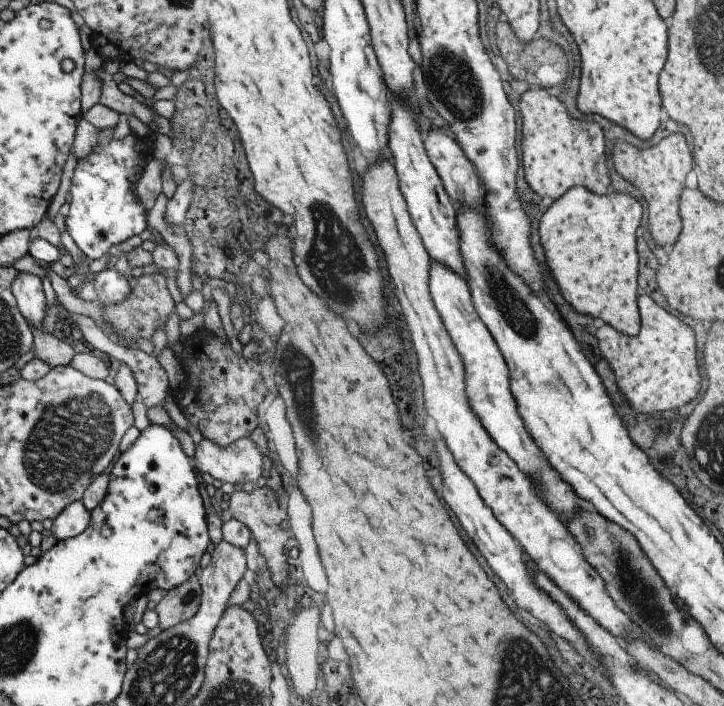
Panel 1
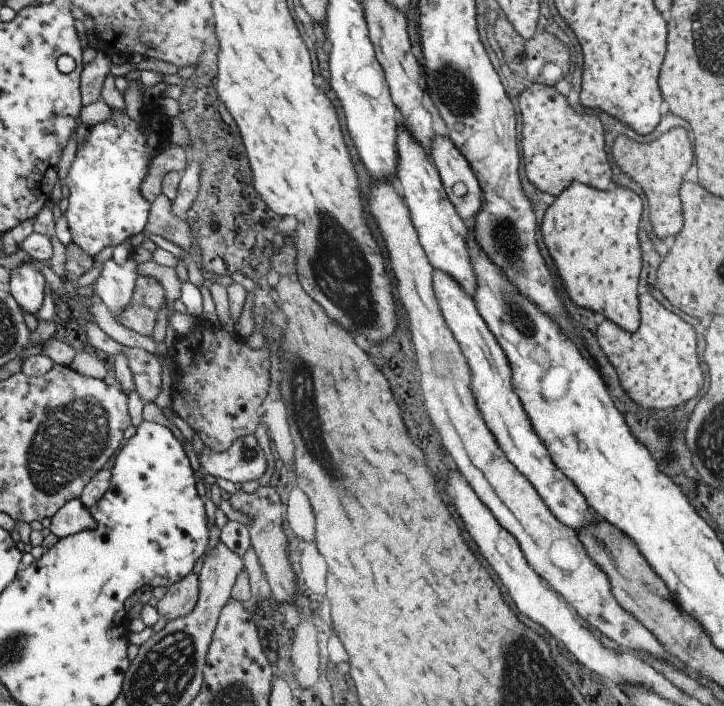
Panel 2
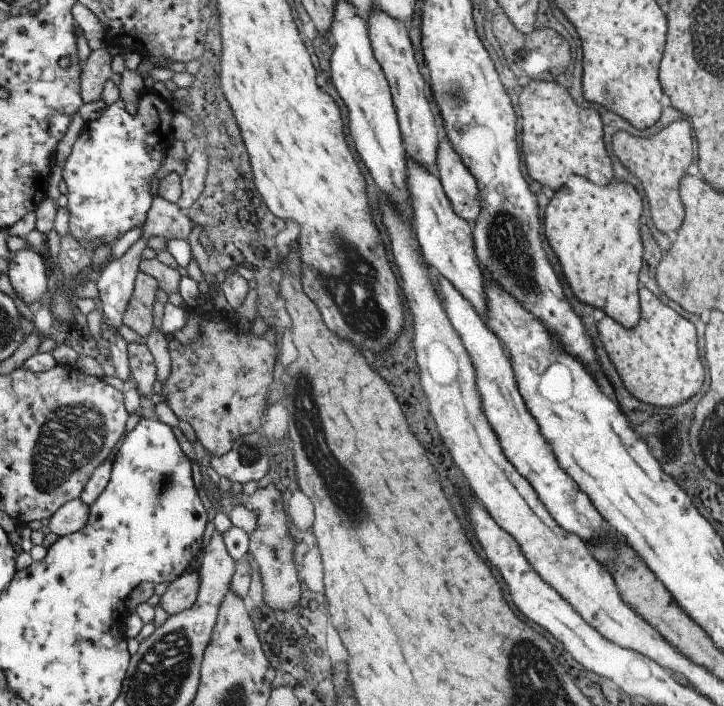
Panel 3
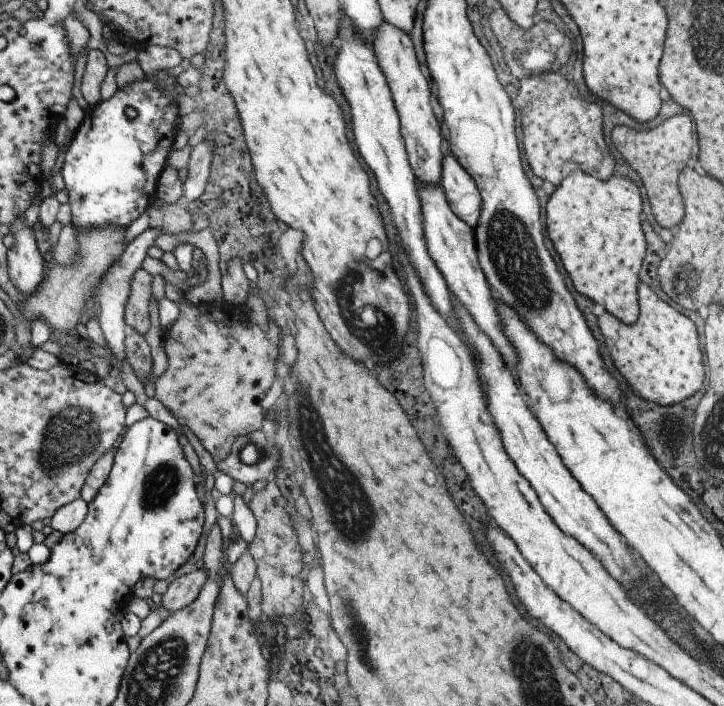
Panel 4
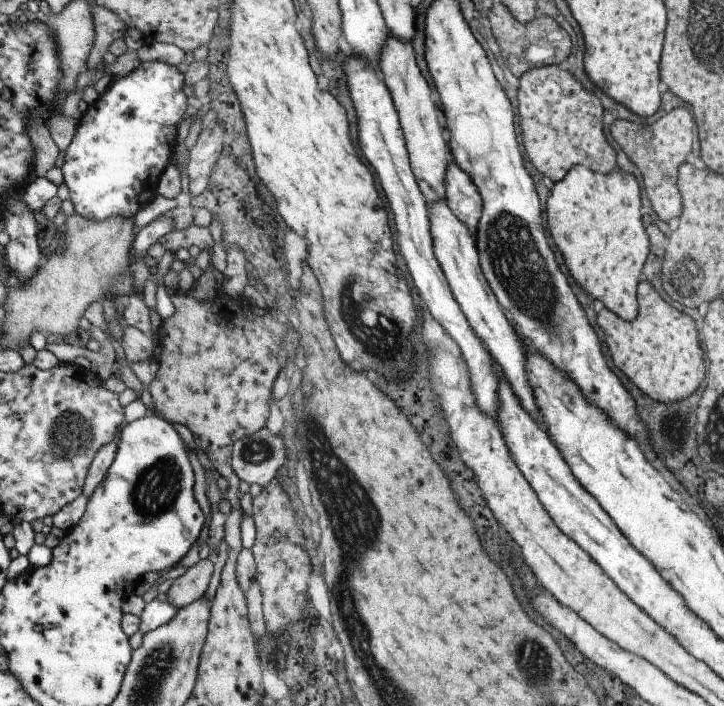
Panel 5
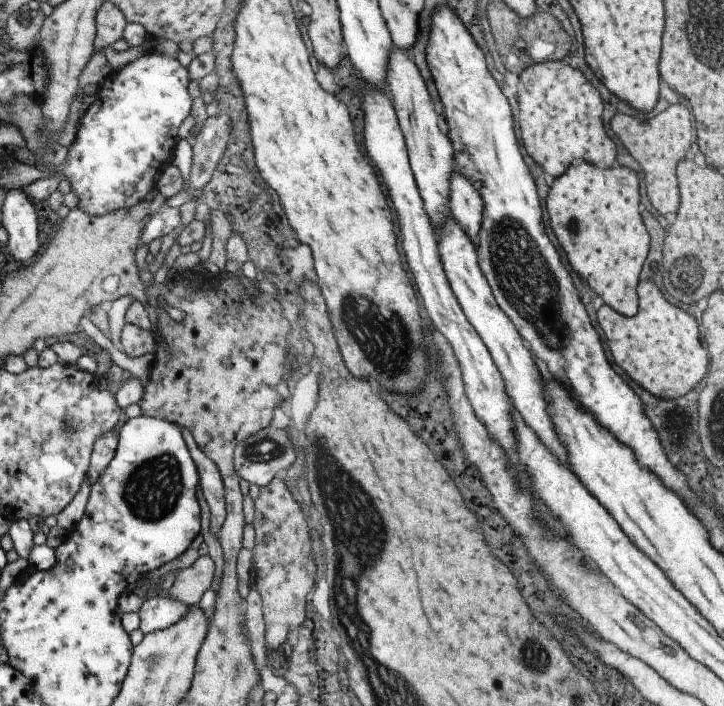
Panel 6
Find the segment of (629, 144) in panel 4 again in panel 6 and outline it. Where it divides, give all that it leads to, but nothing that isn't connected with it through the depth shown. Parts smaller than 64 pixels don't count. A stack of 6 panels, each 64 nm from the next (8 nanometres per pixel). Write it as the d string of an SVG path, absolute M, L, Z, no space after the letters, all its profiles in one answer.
M675 103L663 112L649 117L646 121L638 122L628 120L625 115L616 114L611 117L610 129L623 148L627 150L629 156L639 164L651 206L662 216L669 212L676 212L680 199L676 181L676 166L689 154L687 151L693 142L689 107L683 103Z

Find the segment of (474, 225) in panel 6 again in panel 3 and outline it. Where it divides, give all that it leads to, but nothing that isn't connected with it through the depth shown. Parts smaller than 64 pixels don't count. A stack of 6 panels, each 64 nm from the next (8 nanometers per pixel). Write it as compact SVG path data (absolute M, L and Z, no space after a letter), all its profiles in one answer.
M447 138L438 142L435 164L436 174L453 212L472 224L480 211L478 188L473 175L465 168Z

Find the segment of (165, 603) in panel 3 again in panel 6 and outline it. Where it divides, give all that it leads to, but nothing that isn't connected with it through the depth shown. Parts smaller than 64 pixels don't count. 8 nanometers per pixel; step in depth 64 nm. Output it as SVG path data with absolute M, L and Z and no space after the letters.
M207 554L198 557L189 567L181 569L174 576L167 597L187 606L197 604L203 592L210 587L213 572L215 572L213 559Z

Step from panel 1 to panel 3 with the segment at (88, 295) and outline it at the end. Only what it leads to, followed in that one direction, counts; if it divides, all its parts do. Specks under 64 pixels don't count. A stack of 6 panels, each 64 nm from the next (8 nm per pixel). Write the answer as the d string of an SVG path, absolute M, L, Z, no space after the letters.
M137 239L122 257L117 260L111 258L111 261L102 264L94 276L101 312L105 324L108 324L111 330L122 324L121 317L132 295L134 278L138 273L140 250L149 245L149 240Z

